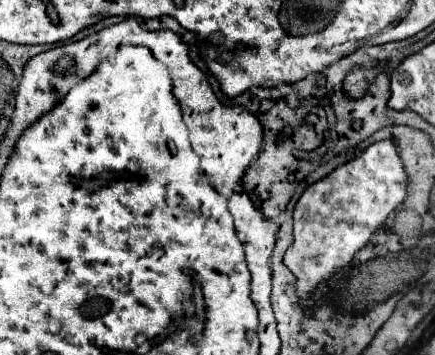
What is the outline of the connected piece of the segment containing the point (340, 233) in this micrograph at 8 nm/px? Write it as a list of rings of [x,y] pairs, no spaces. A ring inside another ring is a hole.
[[[393,141],[369,145],[361,157],[341,165],[325,179],[307,187],[295,205],[295,241],[287,249],[283,263],[297,277],[297,295],[303,305],[311,307],[311,291],[319,281],[329,279],[339,267],[345,267],[353,255],[369,243],[371,233],[381,227],[387,215],[405,199],[403,163]]]

